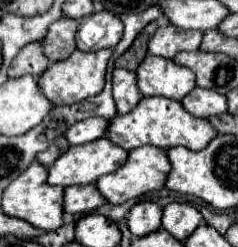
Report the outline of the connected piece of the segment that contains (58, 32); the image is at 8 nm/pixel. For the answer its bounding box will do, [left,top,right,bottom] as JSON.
[44,17,78,61]

